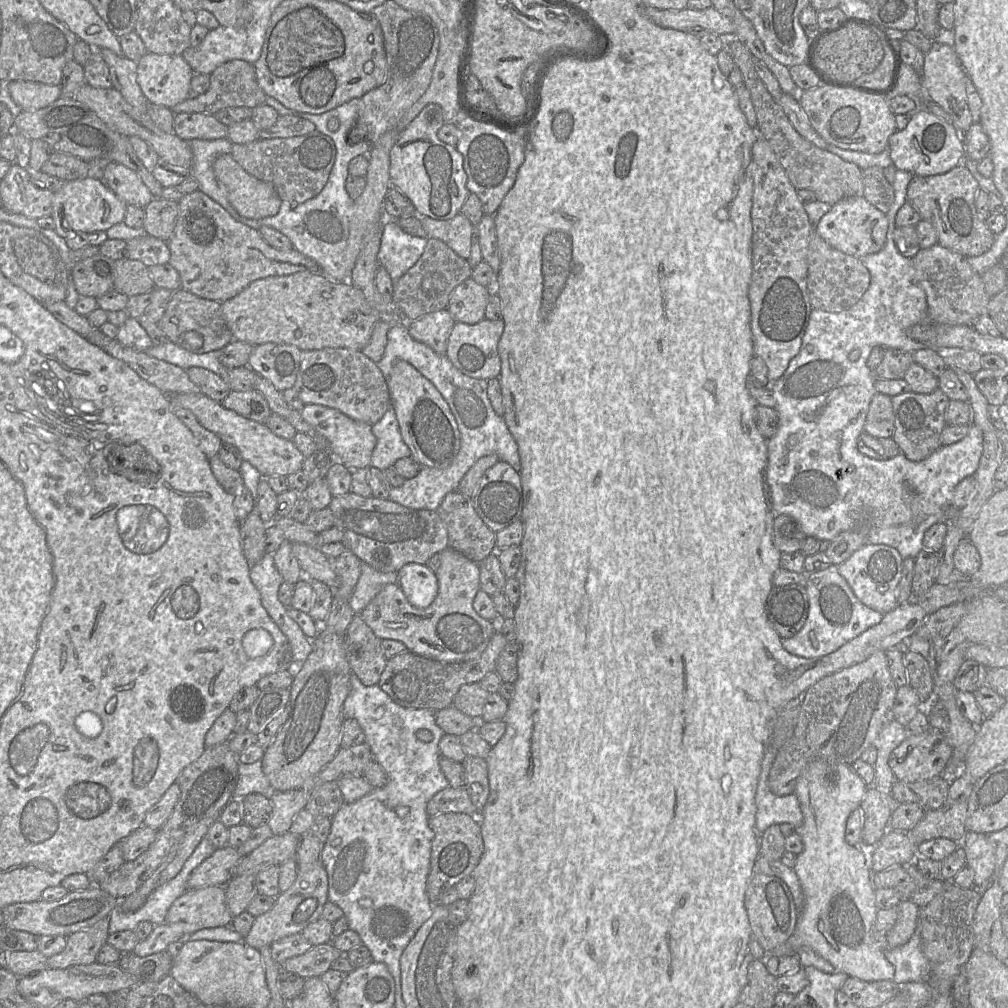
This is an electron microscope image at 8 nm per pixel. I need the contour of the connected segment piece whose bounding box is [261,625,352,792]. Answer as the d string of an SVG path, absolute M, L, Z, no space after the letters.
M322 627L312 640L312 651L293 676L289 688L290 711L284 725L265 750L262 770L272 792L301 788L330 763L340 750L341 730L346 719L343 704L350 692L351 667L346 658L344 634Z

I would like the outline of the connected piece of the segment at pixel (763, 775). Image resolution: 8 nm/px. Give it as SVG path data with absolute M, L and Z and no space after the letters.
M768 747L762 761L755 795L755 826L759 836L774 824L790 823L797 827L803 822L800 803L794 793L778 796L769 789L768 778L777 753L776 748Z

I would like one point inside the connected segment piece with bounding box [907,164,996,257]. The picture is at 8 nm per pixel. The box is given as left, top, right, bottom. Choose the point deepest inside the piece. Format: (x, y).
(947, 201)

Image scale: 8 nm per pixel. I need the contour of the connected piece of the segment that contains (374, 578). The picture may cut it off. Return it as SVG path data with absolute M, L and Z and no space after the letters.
M362 562L360 577L349 599L353 612L359 615L385 585L397 581L396 572L380 572Z

